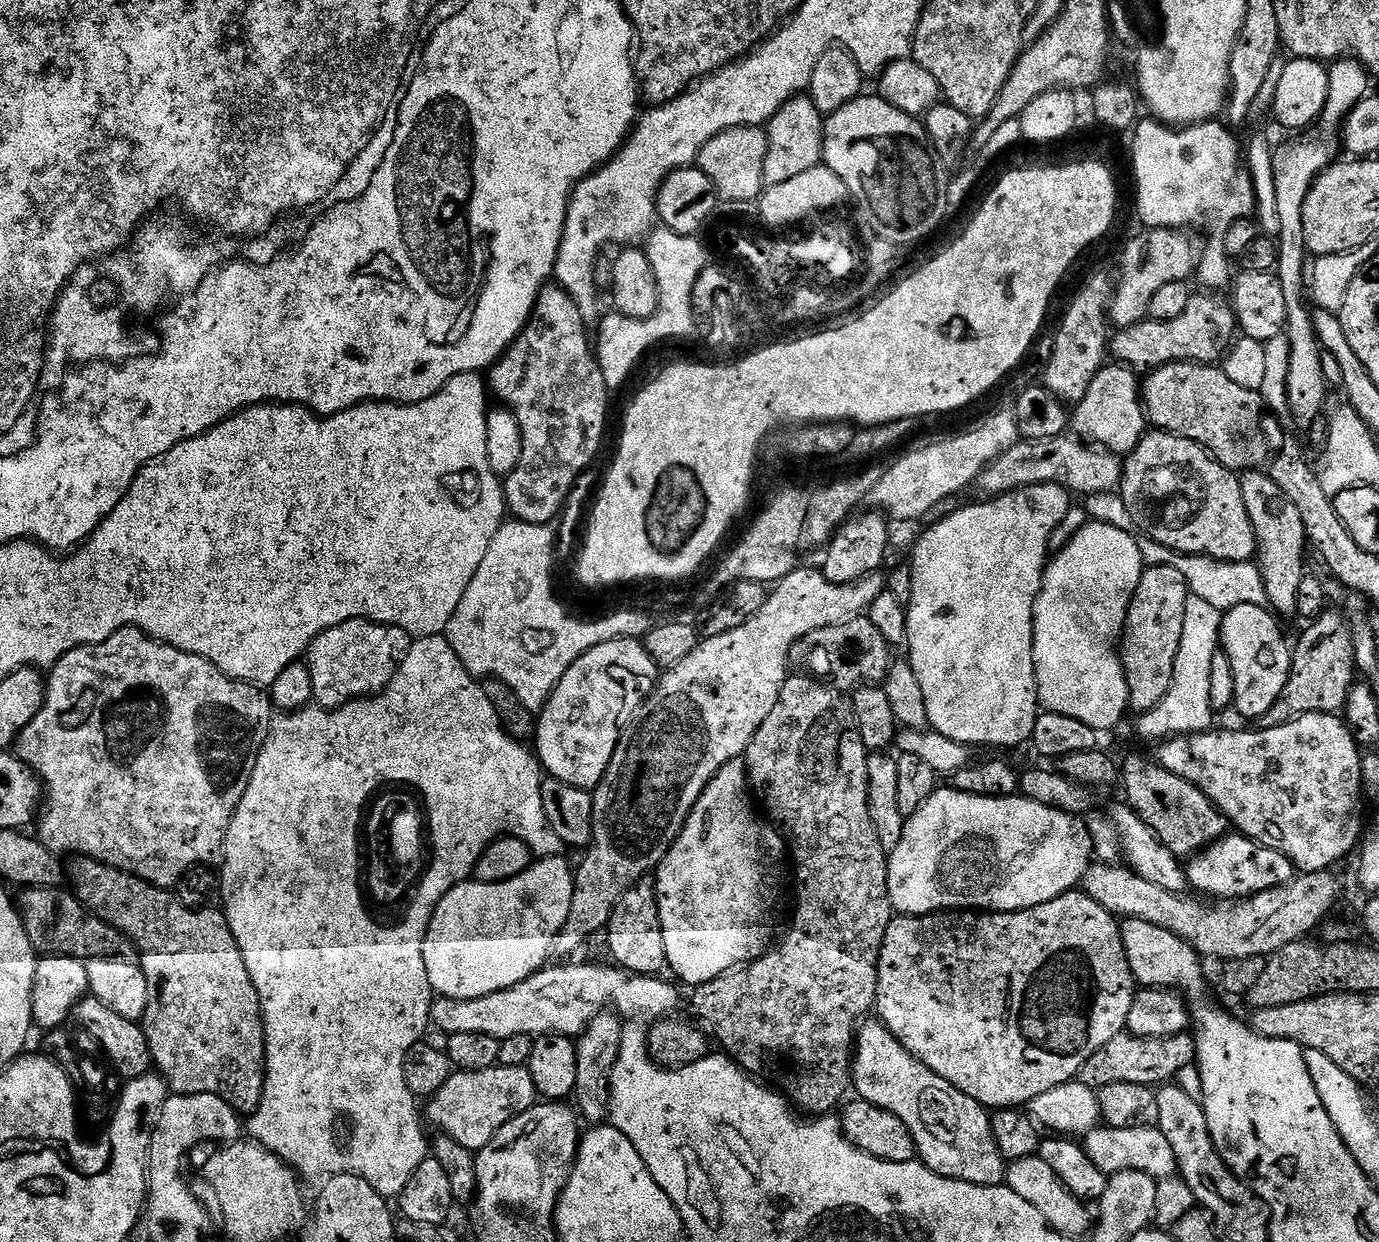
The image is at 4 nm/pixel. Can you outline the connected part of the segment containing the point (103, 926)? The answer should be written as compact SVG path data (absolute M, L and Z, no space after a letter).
M63 887L25 888L19 893L21 896L20 900L18 896L18 911L24 918L24 929L37 953L46 956L69 956L85 962L94 958L128 958L133 955L132 944L117 928L94 915L71 891L64 891Z

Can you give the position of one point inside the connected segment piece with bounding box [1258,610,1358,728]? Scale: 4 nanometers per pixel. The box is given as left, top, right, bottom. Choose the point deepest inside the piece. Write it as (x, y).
(1323, 661)

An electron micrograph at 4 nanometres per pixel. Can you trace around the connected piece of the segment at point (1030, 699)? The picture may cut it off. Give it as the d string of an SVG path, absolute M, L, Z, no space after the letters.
M1035 484L1008 492L1004 496L985 499L984 504L968 504L957 512L949 514L945 520L937 522L920 536L920 541L912 548L910 567L914 578L912 601L906 605L908 610L908 648L907 663L911 664L918 683L922 686L922 694L926 697L926 714L931 731L942 734L946 738L954 738L954 742L962 742L969 746L976 744L993 744L996 748L1012 748L1015 744L1031 741L1037 716L1042 712L1036 671L1034 670L1034 602L1040 593L1044 570L1048 567L1050 551L1048 543L1056 532L1056 527L1068 516L1072 508L1073 497L1067 488L1057 484Z

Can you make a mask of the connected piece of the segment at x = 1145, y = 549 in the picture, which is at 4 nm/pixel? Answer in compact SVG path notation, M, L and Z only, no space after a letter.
M1147 538L1138 539L1138 550L1142 550L1145 565L1174 566L1174 570L1178 570L1178 574L1182 574L1182 578L1186 578L1189 593L1210 602L1210 606L1214 606L1222 614L1230 611L1234 606L1262 608L1267 605L1266 586L1262 582L1262 574L1255 563L1246 560L1226 562L1209 556L1191 556L1185 552L1175 552L1166 546L1155 544L1153 540Z

